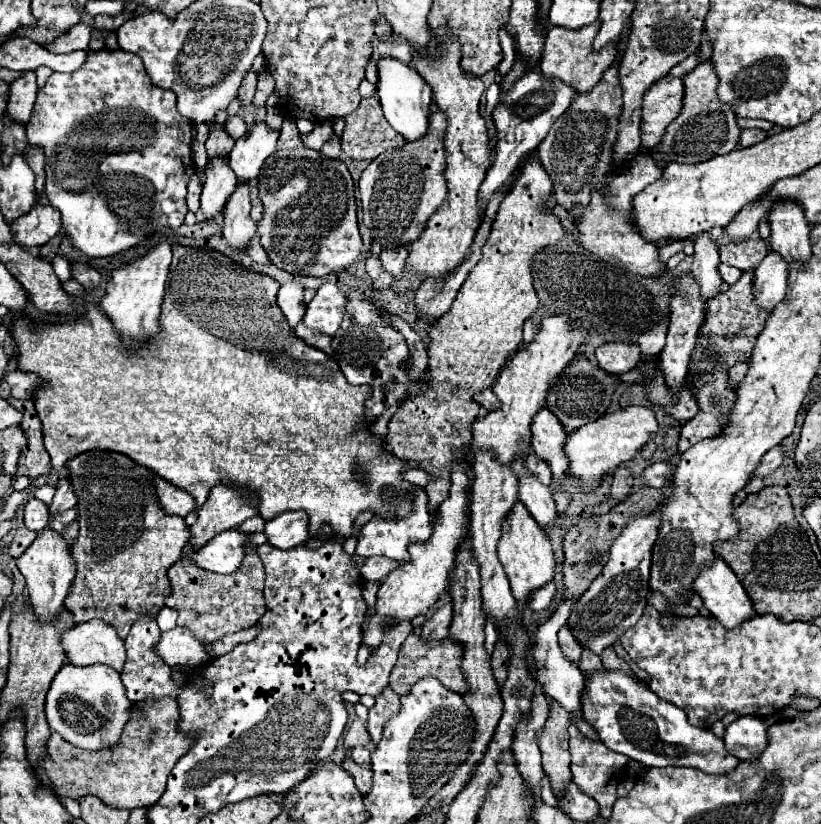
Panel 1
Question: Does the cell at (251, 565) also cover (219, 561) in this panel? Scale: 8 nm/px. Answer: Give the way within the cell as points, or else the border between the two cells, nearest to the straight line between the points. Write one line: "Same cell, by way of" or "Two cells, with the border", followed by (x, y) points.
Two cells, with the border (182, 558), (193, 561), (197, 568), (204, 569), (204, 571), (230, 574), (241, 565), (247, 544), (255, 545), (257, 548)

